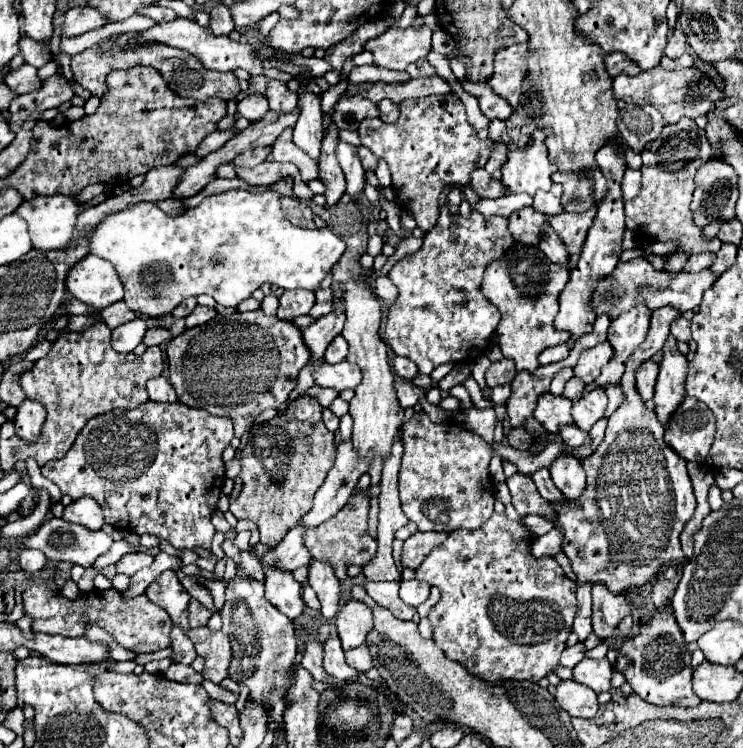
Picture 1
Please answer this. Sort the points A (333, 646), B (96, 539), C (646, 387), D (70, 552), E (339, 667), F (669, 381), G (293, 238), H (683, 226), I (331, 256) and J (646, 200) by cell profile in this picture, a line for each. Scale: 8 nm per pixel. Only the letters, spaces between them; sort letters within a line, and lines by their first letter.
A E
B D
C
F
G I
H J

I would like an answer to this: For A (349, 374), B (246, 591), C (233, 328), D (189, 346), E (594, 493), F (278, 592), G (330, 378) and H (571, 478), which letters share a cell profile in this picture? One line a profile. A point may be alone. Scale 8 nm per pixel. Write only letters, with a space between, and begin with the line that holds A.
A G
B
C D
E
F
H

